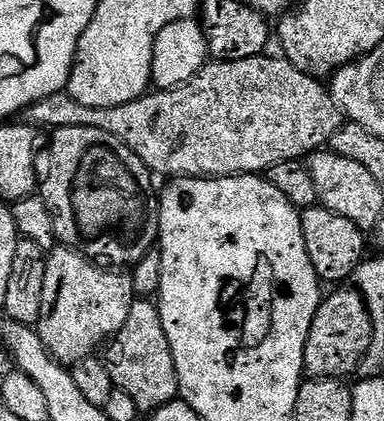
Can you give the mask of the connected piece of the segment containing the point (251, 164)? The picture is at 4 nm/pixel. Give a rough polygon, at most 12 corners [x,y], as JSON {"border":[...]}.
{"border":[[283,56],[217,61],[122,107],[22,117],[94,127],[153,174],[260,175],[346,124]]}

